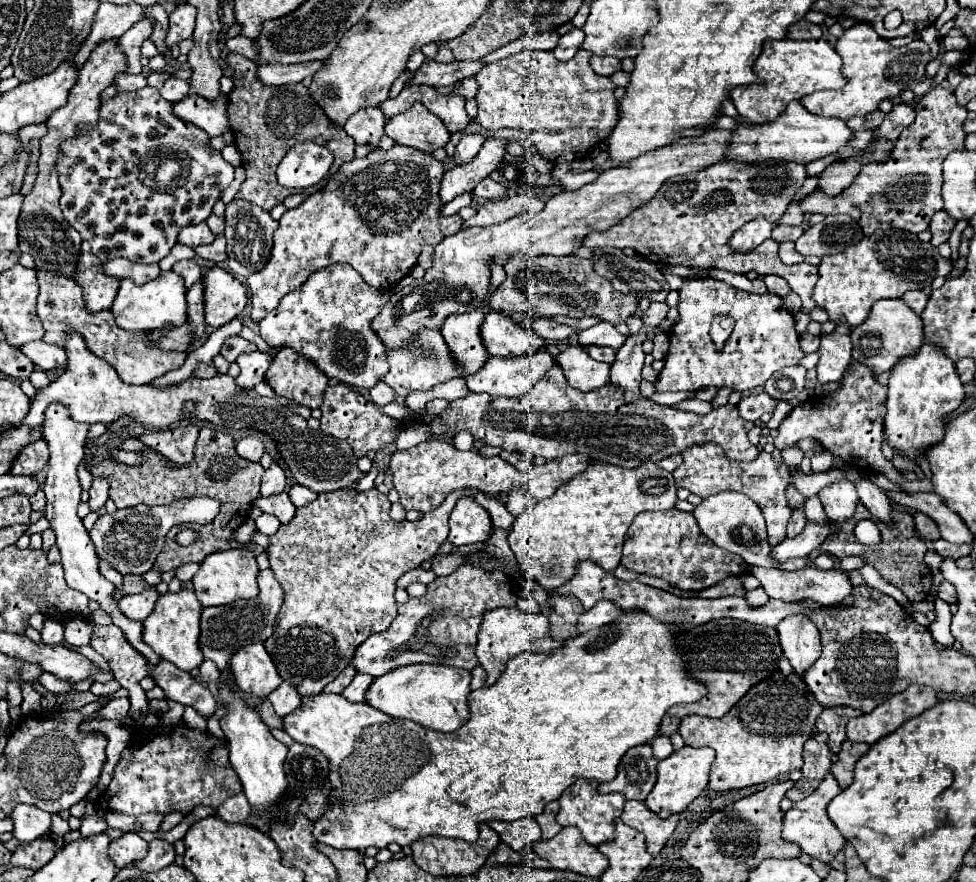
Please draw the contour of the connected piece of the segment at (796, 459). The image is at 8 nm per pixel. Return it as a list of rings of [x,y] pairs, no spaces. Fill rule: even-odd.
[[[788,447],[788,449],[782,451],[782,459],[784,459],[784,465],[788,465],[788,467],[796,465],[798,467],[802,463],[802,459],[804,459],[804,453],[800,449],[796,449],[796,447]]]

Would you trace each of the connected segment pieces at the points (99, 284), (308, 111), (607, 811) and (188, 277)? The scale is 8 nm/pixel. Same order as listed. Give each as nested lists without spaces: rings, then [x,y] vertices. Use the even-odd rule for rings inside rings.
[[[86,241],[82,243],[82,253],[74,279],[82,287],[84,301],[90,311],[102,311],[112,307],[120,279],[102,273],[102,261],[94,257],[94,253],[90,253],[90,245],[86,245]]]
[[[228,53],[226,63],[234,81],[234,89],[228,95],[228,125],[234,133],[234,143],[242,153],[242,165],[246,169],[246,181],[236,193],[236,199],[250,201],[262,207],[264,211],[270,211],[274,205],[282,203],[288,195],[292,195],[292,189],[280,187],[276,181],[276,167],[280,159],[286,155],[286,151],[292,147],[292,143],[316,141],[326,145],[334,155],[330,175],[342,163],[354,159],[354,139],[348,137],[344,129],[330,125],[330,121],[314,103],[314,99],[302,83],[282,87],[264,85],[262,81],[258,81],[256,63],[244,59],[240,53]],[[322,133],[330,133],[330,137],[322,137]]]
[[[576,781],[574,785],[570,785],[562,797],[558,799],[560,803],[560,811],[556,815],[556,821],[562,827],[578,827],[584,841],[588,841],[590,845],[600,845],[604,841],[614,839],[614,821],[620,817],[622,809],[624,809],[624,801],[626,797],[622,797],[622,793],[610,793],[610,795],[602,795],[598,793],[597,781]]]
[[[178,261],[178,263],[174,263],[172,271],[182,275],[186,289],[190,289],[202,277],[202,271],[200,271],[200,267],[194,261]]]

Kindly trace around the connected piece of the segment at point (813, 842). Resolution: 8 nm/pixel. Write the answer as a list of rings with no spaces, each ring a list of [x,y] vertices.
[[[828,773],[822,783],[818,785],[818,789],[814,793],[810,793],[806,799],[798,801],[792,805],[792,809],[788,809],[784,813],[784,829],[782,829],[782,839],[798,845],[804,853],[808,853],[814,859],[820,859],[824,863],[830,863],[834,859],[834,855],[846,845],[846,839],[842,837],[842,833],[832,825],[832,821],[826,815],[826,805],[840,793],[840,785],[838,781]]]

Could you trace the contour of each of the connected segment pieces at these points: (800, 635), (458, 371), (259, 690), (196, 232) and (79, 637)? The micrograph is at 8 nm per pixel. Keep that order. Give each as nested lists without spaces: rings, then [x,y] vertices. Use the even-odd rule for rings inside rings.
[[[790,615],[778,623],[778,637],[782,651],[796,673],[804,675],[820,657],[820,633],[806,615]]]
[[[422,329],[422,333],[418,333],[418,349],[414,349],[414,353],[408,353],[408,349],[388,349],[388,363],[390,363],[390,371],[386,373],[386,377],[382,379],[384,383],[388,383],[398,399],[404,399],[410,391],[420,389],[420,391],[428,391],[434,385],[460,377],[464,373],[462,365],[454,359],[454,355],[450,353],[442,333],[438,329]]]
[[[252,643],[236,651],[230,659],[230,671],[238,689],[262,699],[282,683],[262,643]]]
[[[198,223],[198,225],[184,227],[178,235],[178,241],[182,245],[188,245],[188,247],[198,247],[198,245],[204,245],[204,243],[212,243],[214,233],[210,231],[210,227],[206,223]]]
[[[68,619],[64,623],[64,637],[70,645],[88,645],[92,635],[92,623],[80,619]]]

